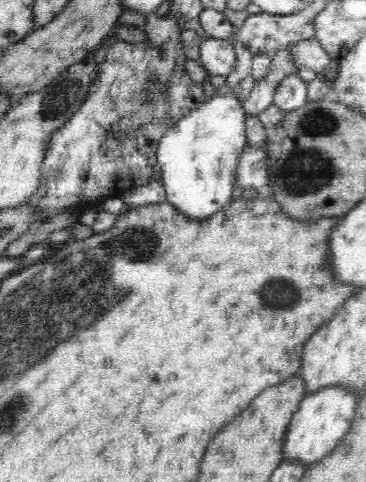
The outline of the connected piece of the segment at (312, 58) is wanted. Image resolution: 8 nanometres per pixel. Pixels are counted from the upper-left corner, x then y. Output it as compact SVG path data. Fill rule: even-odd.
M314 36L294 42L288 46L288 49L290 49L290 55L298 70L306 67L314 70L318 75L323 75L332 64L333 58L326 54L324 47L320 46Z

